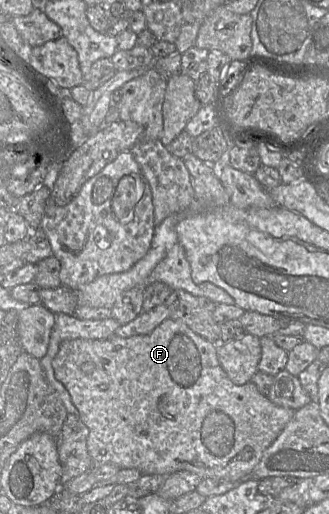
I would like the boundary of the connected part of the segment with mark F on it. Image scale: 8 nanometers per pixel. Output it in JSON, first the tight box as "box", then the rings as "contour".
{"box":[52,317,295,483],"contour":[[[171,317],[164,320],[149,334],[130,337],[113,334],[104,339],[77,338],[63,340],[57,354],[53,358],[52,366],[56,378],[68,391],[80,419],[88,427],[87,449],[93,464],[115,464],[121,469],[134,468],[143,475],[159,474],[169,476],[178,471],[189,471],[199,475],[202,479],[218,478],[240,483],[248,478],[260,462],[264,452],[291,421],[295,410],[274,404],[259,391],[252,381],[243,385],[233,383],[220,364],[218,344],[203,338],[185,323]]]}

